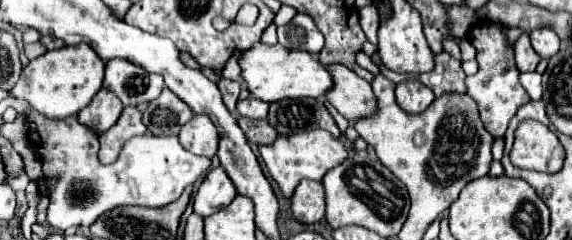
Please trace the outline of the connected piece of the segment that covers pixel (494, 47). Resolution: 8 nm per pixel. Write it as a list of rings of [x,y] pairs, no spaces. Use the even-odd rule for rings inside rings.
[[[479,23],[472,27],[469,33],[469,41],[477,49],[477,63],[479,71],[473,77],[467,77],[467,93],[477,101],[481,121],[485,129],[493,137],[503,137],[505,129],[515,115],[517,107],[525,105],[531,101],[523,85],[519,83],[519,71],[515,67],[513,59],[513,49],[507,47],[503,27],[499,23]]]

